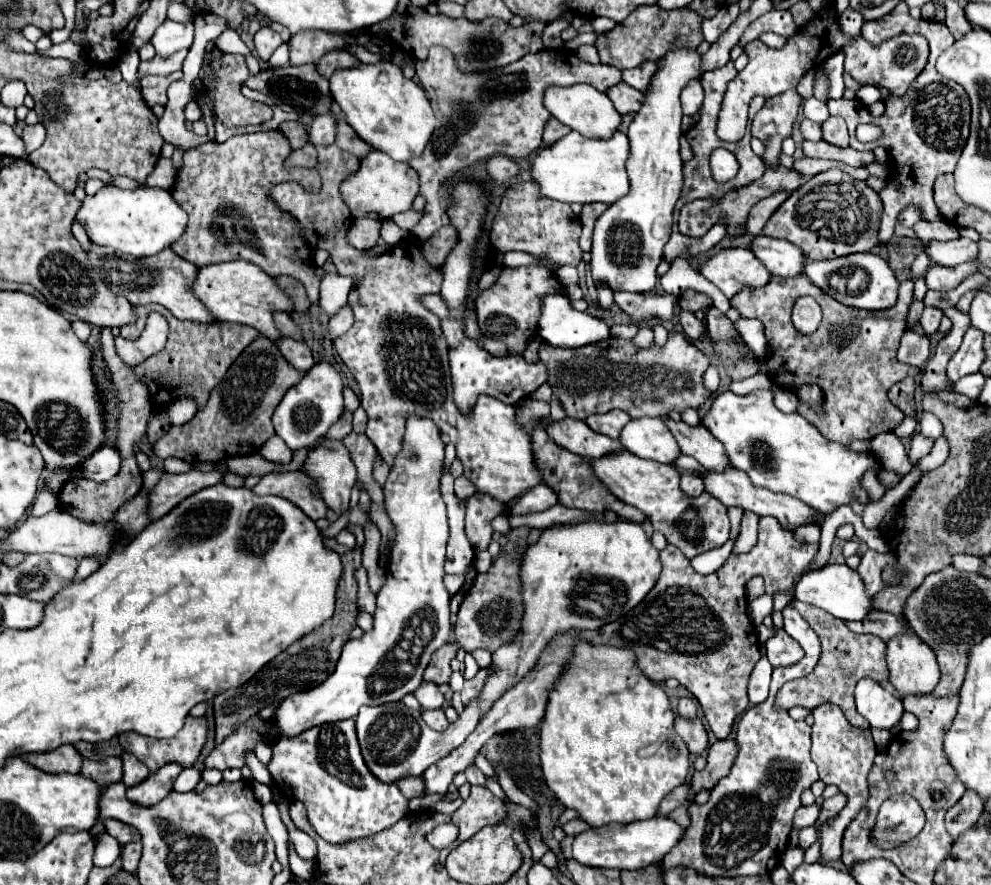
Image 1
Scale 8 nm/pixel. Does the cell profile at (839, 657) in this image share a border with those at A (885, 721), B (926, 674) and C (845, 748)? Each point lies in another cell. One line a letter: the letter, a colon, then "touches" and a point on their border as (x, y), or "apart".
A: touches (854, 698)
B: touches (886, 660)
C: touches (843, 714)

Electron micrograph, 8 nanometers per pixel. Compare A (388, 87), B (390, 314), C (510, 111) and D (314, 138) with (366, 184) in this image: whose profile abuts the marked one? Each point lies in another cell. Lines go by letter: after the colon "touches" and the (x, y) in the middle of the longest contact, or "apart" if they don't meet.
A: touches (388, 155)
B: touches (341, 194)
C: touches (417, 175)
D: apart

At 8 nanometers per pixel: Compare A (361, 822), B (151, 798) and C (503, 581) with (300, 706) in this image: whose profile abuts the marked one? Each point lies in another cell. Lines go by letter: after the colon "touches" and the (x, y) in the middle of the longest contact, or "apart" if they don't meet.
A: touches (317, 725)
B: apart
C: touches (435, 652)

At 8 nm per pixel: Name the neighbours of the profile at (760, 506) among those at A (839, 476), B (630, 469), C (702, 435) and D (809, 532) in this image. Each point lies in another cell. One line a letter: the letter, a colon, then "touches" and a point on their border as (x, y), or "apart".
A: touches (776, 491)
B: touches (716, 498)
C: touches (719, 470)
D: touches (806, 524)

